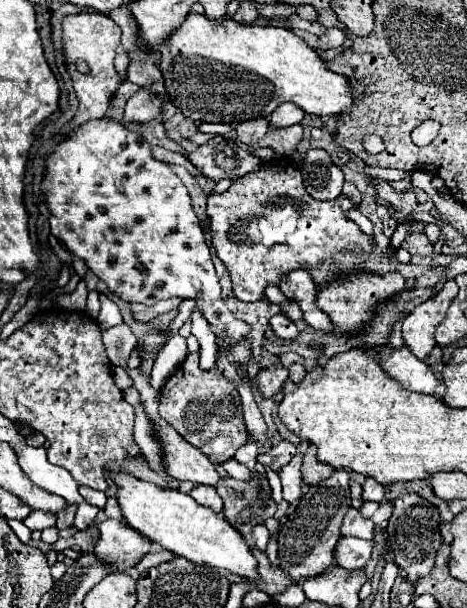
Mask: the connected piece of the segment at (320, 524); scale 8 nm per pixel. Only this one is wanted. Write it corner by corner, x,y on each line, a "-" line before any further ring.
336,470
324,484
314,484
302,496
296,512
288,516
286,524
280,528
278,558
282,570
286,570
296,584
302,578
322,574
334,564
334,546
340,538
340,526
346,510
350,510
350,474
346,470

